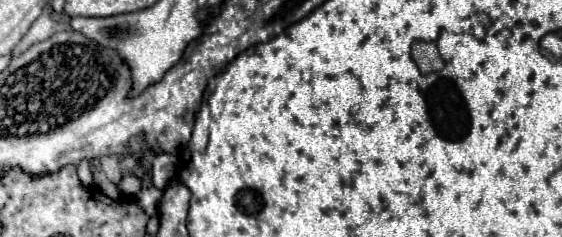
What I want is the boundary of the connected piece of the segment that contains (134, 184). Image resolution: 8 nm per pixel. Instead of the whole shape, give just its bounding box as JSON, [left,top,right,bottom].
[118,175,142,195]

